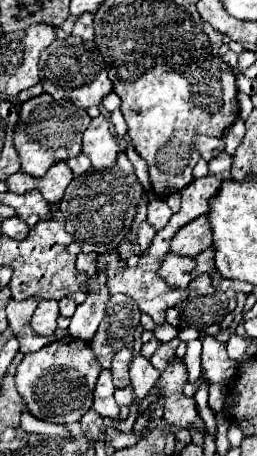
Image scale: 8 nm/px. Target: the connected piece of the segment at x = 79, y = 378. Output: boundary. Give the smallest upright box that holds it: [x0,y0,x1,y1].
[16,336,100,424]

